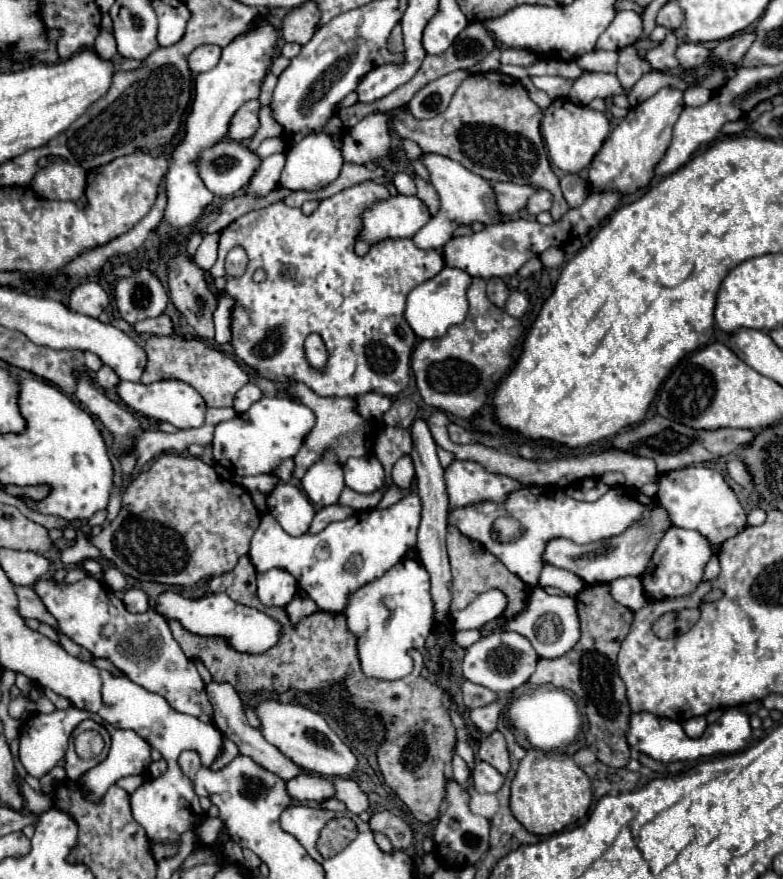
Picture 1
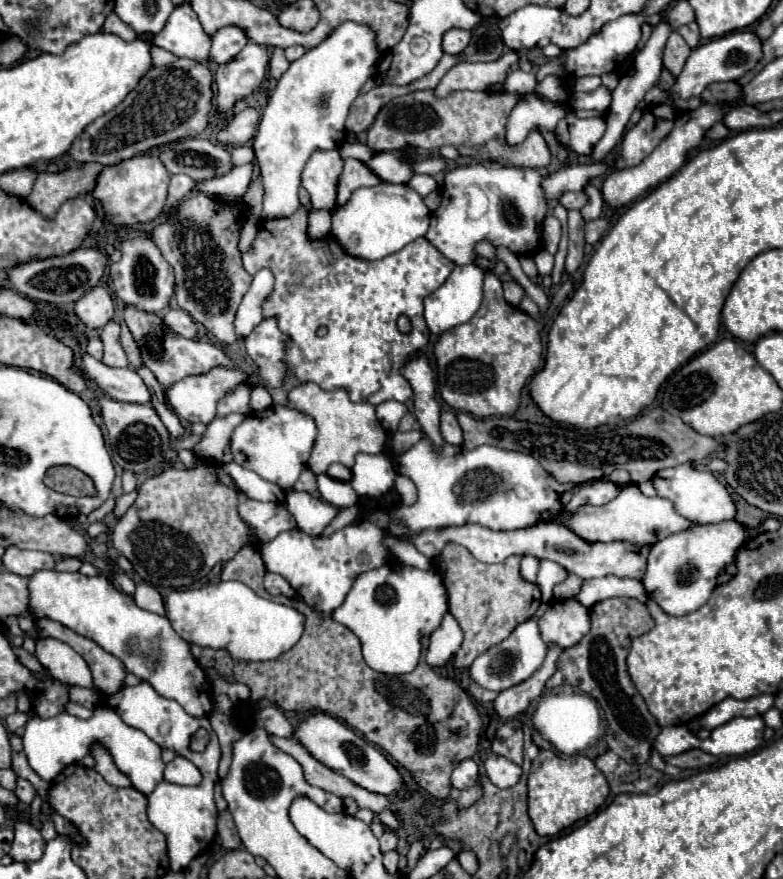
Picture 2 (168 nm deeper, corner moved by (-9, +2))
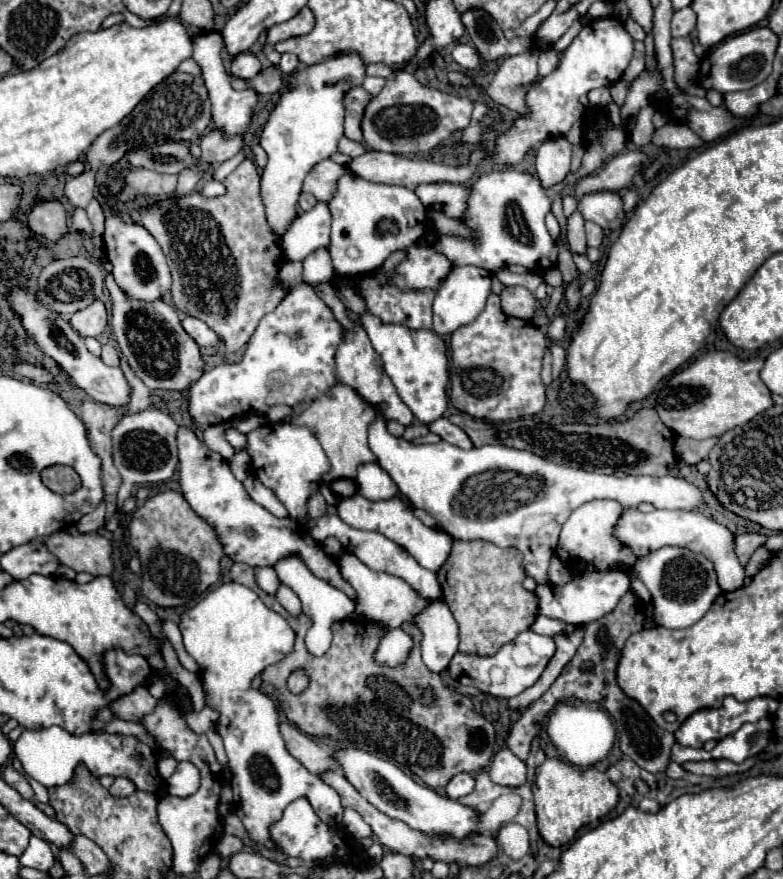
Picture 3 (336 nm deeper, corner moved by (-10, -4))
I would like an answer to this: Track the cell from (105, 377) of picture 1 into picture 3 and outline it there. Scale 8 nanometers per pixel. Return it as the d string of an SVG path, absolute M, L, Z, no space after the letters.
M105 343L103 345L103 353L101 353L101 359L105 365L111 365L111 367L119 367L119 351L115 345L111 343Z

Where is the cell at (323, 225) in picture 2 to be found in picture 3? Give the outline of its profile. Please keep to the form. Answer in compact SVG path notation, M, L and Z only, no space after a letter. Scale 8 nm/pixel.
M325 247L313 251L305 261L303 261L303 281L317 287L321 283L327 283L335 277L335 269L331 265L331 255Z

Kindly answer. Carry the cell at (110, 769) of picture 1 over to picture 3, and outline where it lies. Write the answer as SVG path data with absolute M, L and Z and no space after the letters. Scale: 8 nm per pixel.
M47 727L47 729L23 729L21 737L15 741L15 755L19 757L25 773L39 781L43 787L55 787L61 783L69 783L77 763L83 763L93 775L113 775L127 777L135 783L139 791L159 793L163 779L157 771L157 755L153 747L139 741L133 735L109 735L87 731L81 735L73 735L63 727Z

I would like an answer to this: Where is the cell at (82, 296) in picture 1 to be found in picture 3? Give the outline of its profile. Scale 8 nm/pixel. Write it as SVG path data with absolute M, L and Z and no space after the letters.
M97 299L89 307L73 313L69 323L71 323L71 327L81 337L97 337L107 327L107 311L105 311L105 305Z

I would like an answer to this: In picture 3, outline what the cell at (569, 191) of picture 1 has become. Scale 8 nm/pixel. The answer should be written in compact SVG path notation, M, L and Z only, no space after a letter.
M585 221L585 231L587 231L587 247L599 247L603 241L603 229L597 223Z

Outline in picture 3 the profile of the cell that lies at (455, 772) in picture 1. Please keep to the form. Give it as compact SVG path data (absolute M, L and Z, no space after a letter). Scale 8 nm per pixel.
M459 773L449 781L445 791L451 799L459 799L459 797L469 795L473 791L473 787L475 787L475 777L471 773Z

